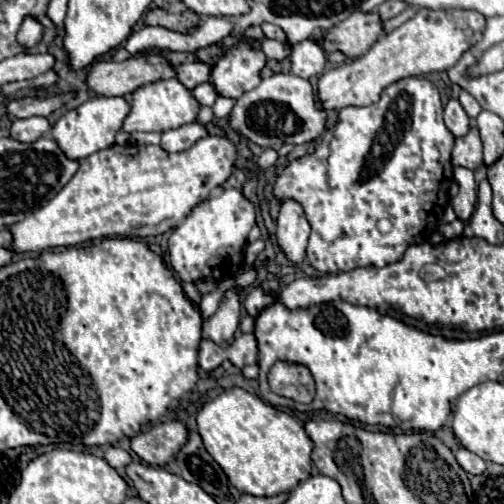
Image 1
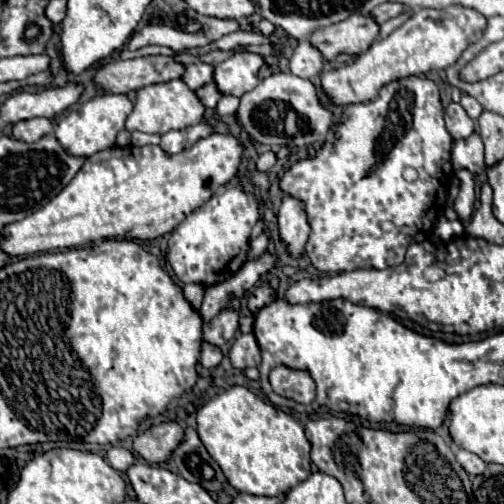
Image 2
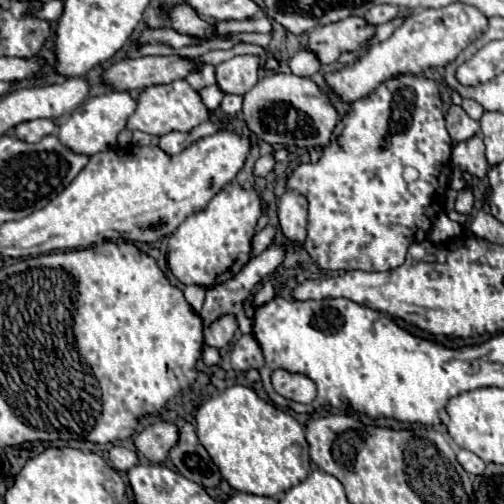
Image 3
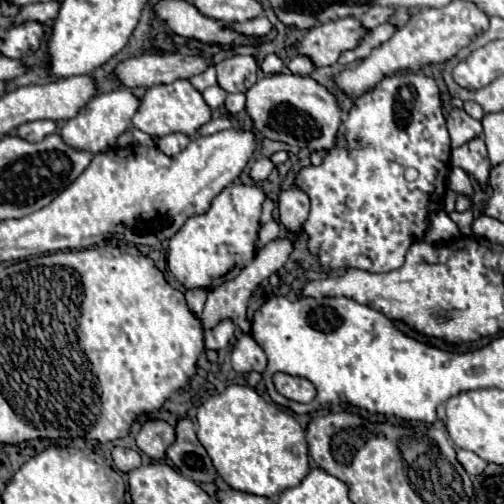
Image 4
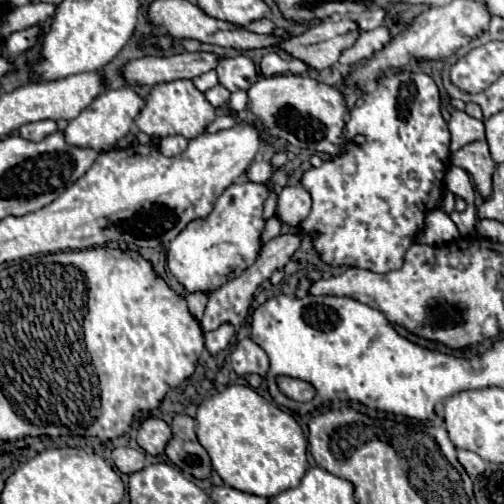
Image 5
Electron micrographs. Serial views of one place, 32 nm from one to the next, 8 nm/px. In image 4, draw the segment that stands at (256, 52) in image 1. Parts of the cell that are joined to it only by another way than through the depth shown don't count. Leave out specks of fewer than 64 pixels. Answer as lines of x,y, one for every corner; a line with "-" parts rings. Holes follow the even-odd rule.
234,56
218,64
218,84
226,92
246,92
256,82
256,70
254,56

